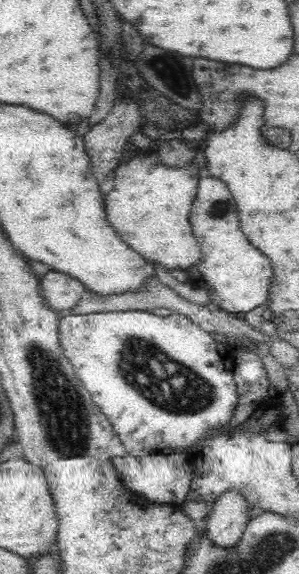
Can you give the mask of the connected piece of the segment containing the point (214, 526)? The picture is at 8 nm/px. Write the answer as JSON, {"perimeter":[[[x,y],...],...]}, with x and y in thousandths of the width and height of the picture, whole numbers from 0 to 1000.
{"perimeter":[[[759,855],[702,878],[689,934],[729,955],[793,951],[836,902],[823,869],[796,857]]]}

